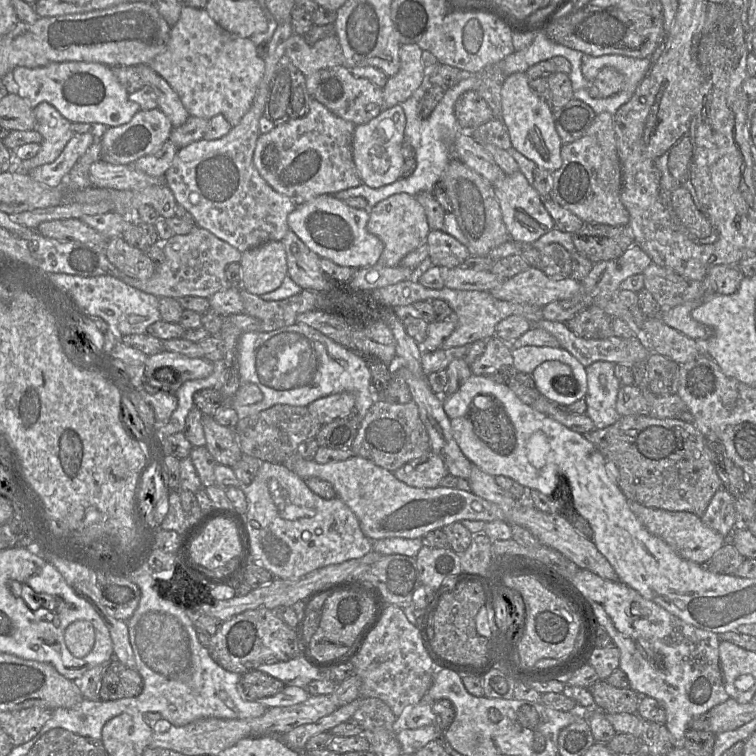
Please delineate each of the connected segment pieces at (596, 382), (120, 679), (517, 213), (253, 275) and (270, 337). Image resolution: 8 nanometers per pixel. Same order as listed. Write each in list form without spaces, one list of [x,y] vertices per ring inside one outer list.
[[[596,361],[585,369],[587,373],[586,415],[593,421],[595,429],[603,429],[621,418],[616,410],[616,400],[622,385],[615,376],[614,363]]]
[[[112,659],[106,666],[99,686],[104,701],[136,697],[143,690],[143,679],[136,669]]]
[[[520,170],[510,175],[505,174],[496,180],[493,183],[493,189],[500,205],[503,221],[512,241],[533,243],[555,228],[554,220],[543,204],[543,198],[529,184]]]
[[[267,242],[243,252],[240,267],[242,289],[257,296],[274,291],[288,275],[282,242]]]
[[[295,323],[270,332],[250,331],[242,333],[238,343],[238,365],[240,384],[246,382],[256,384],[263,393],[263,399],[260,402],[235,407],[239,420],[258,414],[276,404],[307,407],[319,398],[341,392],[351,392],[355,396],[354,409],[361,422],[375,401],[371,374],[366,361],[357,354],[357,351],[334,342],[306,324]]]

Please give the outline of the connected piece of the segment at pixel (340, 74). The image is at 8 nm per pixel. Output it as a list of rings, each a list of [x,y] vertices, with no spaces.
[[[336,66],[319,71],[319,81],[312,95],[334,115],[362,125],[375,118],[383,110],[383,88],[380,88],[365,78],[356,78],[344,66]]]

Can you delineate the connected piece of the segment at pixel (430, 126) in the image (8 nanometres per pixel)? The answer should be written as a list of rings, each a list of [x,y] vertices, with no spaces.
[[[461,71],[461,79],[457,85],[444,92],[442,99],[426,119],[421,118],[418,112],[421,90],[399,104],[403,108],[406,117],[404,141],[415,149],[416,168],[409,177],[400,178],[391,184],[379,188],[371,188],[362,183],[357,187],[336,192],[333,196],[343,202],[349,197],[363,197],[367,201],[367,210],[369,212],[380,201],[394,194],[407,193],[416,196],[420,192],[432,192],[434,185],[441,181],[448,162],[452,158],[455,136],[459,134],[459,131],[462,131],[459,129],[455,116],[455,103],[466,91],[477,90],[478,78],[476,75],[472,75],[472,73],[467,71]]]

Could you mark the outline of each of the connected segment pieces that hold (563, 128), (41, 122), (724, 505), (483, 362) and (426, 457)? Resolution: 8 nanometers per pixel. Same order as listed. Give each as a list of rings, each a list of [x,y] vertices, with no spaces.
[[[575,98],[566,105],[553,109],[555,128],[562,144],[569,144],[581,138],[588,130],[595,115],[588,104]]]
[[[47,102],[40,103],[35,109],[36,127],[41,136],[41,148],[37,155],[24,161],[16,161],[14,168],[25,174],[44,164],[54,162],[73,137],[71,122]]]
[[[723,486],[714,494],[704,514],[702,522],[712,530],[729,539],[734,530],[735,500]]]
[[[495,335],[486,340],[485,351],[469,367],[473,375],[487,375],[501,367],[512,367],[510,345]]]
[[[432,451],[407,462],[393,473],[406,485],[425,489],[438,487],[440,481],[449,475],[442,459]]]

